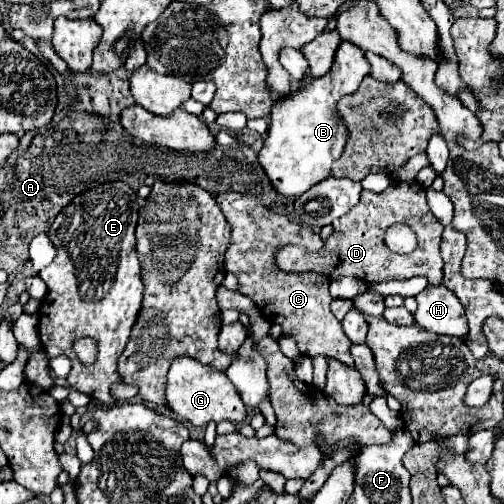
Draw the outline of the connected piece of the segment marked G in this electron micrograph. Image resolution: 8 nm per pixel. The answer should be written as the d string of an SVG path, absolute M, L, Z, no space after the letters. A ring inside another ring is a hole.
M178 356L172 362L170 372L168 372L166 400L168 400L168 408L176 416L186 418L194 426L204 426L208 422L222 422L222 420L240 424L248 416L246 406L244 406L238 390L228 380L228 376L224 372L208 368L188 356Z

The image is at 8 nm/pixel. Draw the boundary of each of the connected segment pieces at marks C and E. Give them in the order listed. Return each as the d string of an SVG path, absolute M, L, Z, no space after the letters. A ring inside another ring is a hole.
M224 192L216 196L218 206L232 224L232 240L226 252L226 270L236 274L240 280L238 292L252 298L254 304L262 310L268 322L282 326L284 336L296 340L302 356L328 356L340 360L346 366L354 366L350 356L352 342L342 330L342 324L330 312L332 296L328 292L328 278L320 274L286 274L276 268L274 254L286 246L296 244L304 246L310 252L318 252L324 242L310 228L290 220L286 214L266 208L256 196L240 192Z
M106 182L84 194L78 194L50 226L50 240L58 254L50 266L40 272L48 284L48 294L38 310L38 334L48 358L66 354L72 360L68 384L104 404L116 404L110 386L122 382L116 366L126 348L130 330L142 306L140 262L136 258L134 228L138 220L138 196L126 182ZM76 338L94 338L98 358L92 366L80 364L72 342Z

